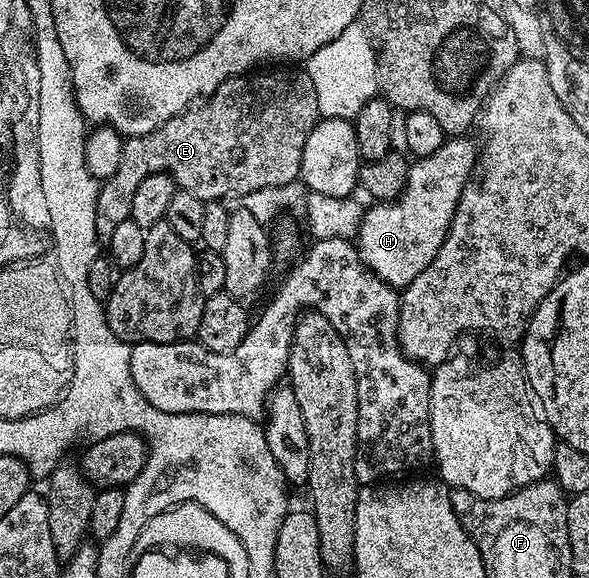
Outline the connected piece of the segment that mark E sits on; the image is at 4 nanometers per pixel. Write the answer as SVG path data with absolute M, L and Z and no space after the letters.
M301 67L266 69L269 69L266 73L250 71L240 77L228 77L226 81L219 83L211 96L167 119L159 127L155 127L155 131L124 138L115 175L104 178L97 191L95 215L98 238L109 238L111 231L115 231L119 223L129 220L131 195L135 195L139 183L143 183L147 175L166 173L178 189L199 195L203 202L227 199L231 193L242 195L267 187L283 187L300 178L303 147L307 143L307 135L311 135L319 120L319 99L315 95L315 83L311 83L308 72Z

